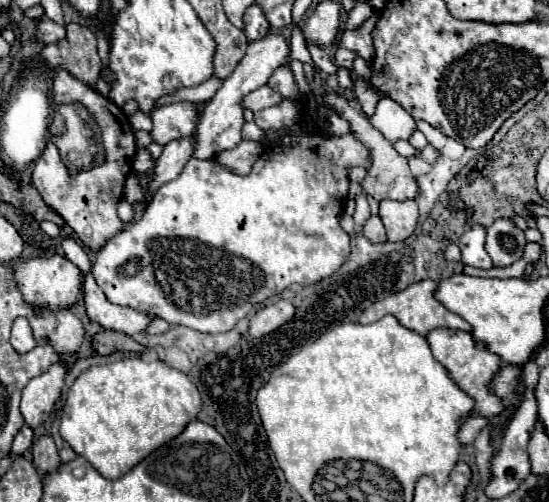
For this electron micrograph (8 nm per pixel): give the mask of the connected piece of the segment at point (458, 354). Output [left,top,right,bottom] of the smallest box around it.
[426,327,504,417]

